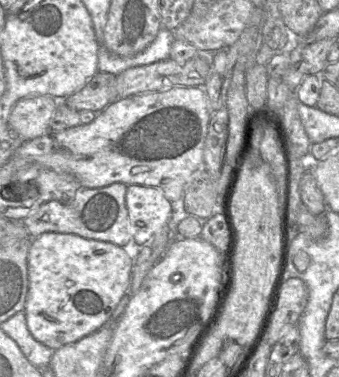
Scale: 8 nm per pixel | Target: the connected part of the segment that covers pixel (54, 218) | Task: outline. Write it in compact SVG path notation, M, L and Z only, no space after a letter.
M113 183L95 189L81 186L77 189L75 197L70 203L46 202L28 215L22 223L31 238L38 237L45 232L55 232L74 234L123 247L133 238L126 208L126 191L127 186L123 183Z

